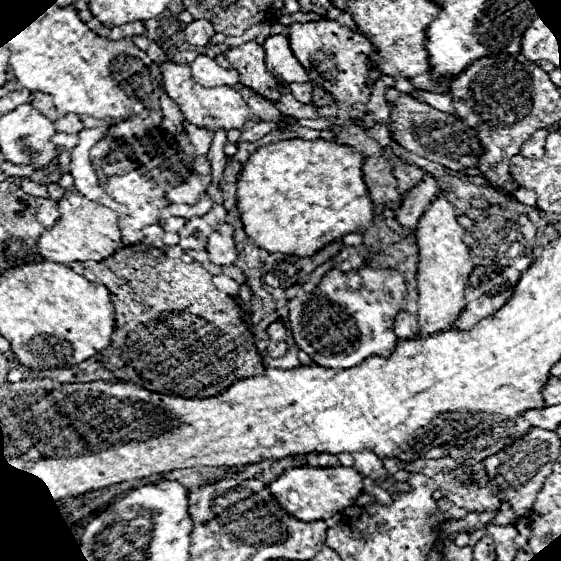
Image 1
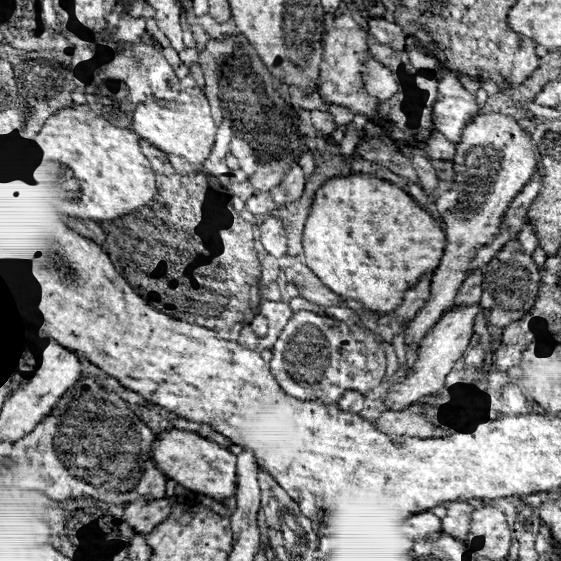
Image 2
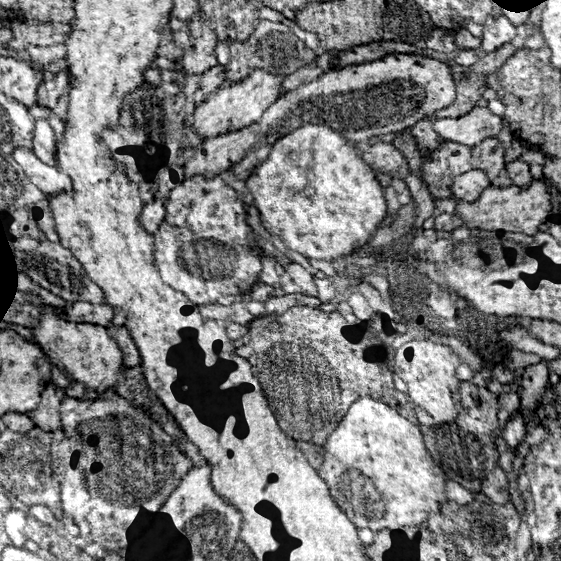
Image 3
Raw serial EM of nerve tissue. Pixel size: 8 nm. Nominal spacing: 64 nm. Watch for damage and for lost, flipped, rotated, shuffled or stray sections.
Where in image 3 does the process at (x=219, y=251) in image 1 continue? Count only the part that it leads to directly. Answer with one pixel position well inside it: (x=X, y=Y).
(x=323, y=287)

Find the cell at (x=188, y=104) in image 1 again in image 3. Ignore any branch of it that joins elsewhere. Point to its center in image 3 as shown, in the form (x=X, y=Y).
(x=522, y=209)

